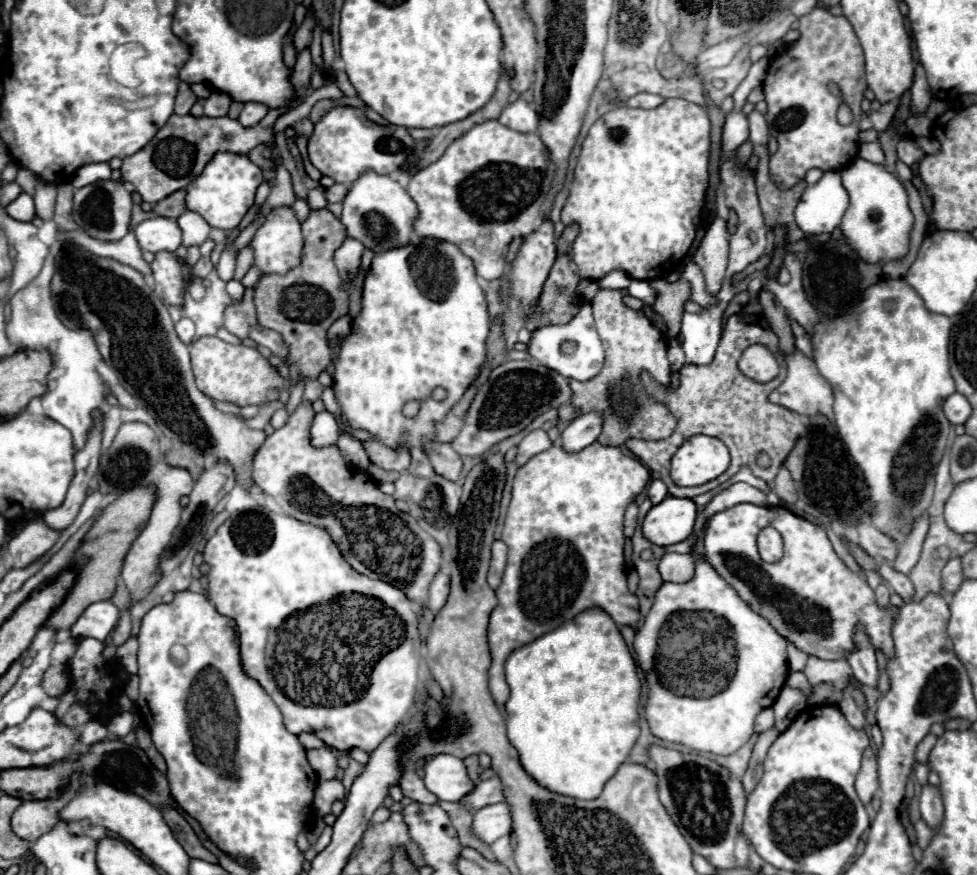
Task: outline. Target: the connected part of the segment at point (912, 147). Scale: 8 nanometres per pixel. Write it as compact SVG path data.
M902 140L902 144L898 144L898 158L900 158L904 164L908 164L908 166L920 162L924 156L926 156L924 150L922 150L916 142L910 144L908 140Z

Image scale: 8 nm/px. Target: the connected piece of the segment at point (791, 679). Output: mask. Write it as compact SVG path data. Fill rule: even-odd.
M790 672L788 674L788 680L786 680L786 686L796 688L796 690L804 692L806 696L810 696L810 692L812 692L812 686L808 684L808 678L802 672Z

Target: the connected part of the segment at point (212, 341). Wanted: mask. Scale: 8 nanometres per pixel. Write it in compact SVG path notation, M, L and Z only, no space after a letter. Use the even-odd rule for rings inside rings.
M202 336L190 344L190 354L192 354L192 368L198 388L214 400L230 402L240 408L248 404L260 406L266 404L266 392L270 388L280 390L284 386L282 376L272 370L270 362L256 348L242 344L232 346L216 336Z

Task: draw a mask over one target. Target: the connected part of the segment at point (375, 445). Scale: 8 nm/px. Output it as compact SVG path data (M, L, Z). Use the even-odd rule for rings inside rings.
M376 440L364 442L364 446L366 446L370 462L378 464L384 470L402 472L402 470L406 470L410 466L410 452L404 450L404 448L394 450L394 448L388 448L388 446L384 446L382 442L376 442Z

